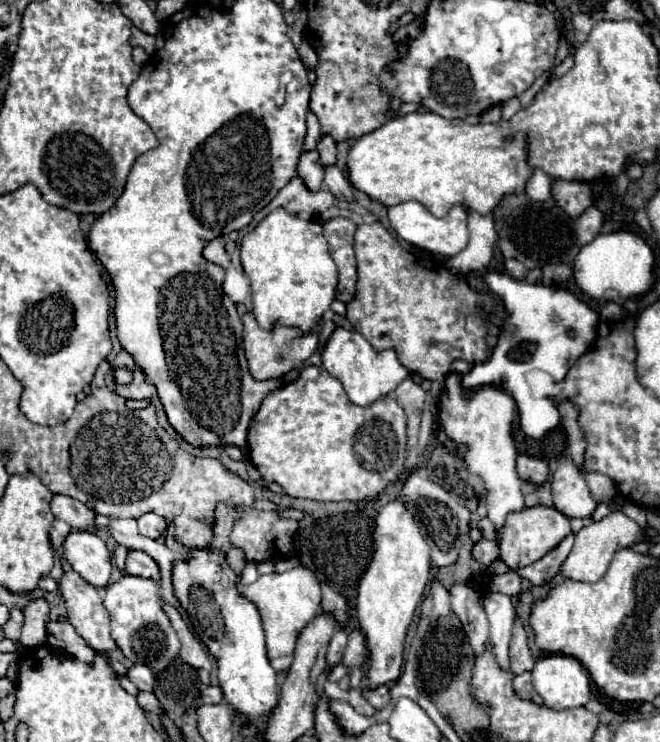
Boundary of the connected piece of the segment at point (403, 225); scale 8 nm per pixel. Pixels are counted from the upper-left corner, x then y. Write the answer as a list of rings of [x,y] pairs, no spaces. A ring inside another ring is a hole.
[[[408,201],[408,203],[400,203],[396,207],[388,209],[388,219],[390,219],[390,227],[396,231],[396,235],[400,239],[404,239],[410,245],[416,245],[420,249],[426,249],[430,253],[436,255],[446,255],[446,257],[454,257],[458,255],[466,245],[468,245],[468,223],[466,223],[468,211],[462,205],[454,205],[450,209],[450,213],[442,219],[432,217],[432,213],[416,203],[416,201]]]

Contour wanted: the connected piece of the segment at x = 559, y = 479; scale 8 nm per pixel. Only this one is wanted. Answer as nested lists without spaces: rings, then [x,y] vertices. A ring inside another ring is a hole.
[[[570,455],[560,457],[560,465],[552,475],[552,493],[554,507],[570,519],[590,517],[598,505],[588,485],[584,483],[580,469],[576,469],[576,465],[572,463]]]

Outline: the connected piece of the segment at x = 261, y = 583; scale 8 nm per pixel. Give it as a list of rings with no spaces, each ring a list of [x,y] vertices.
[[[294,567],[284,573],[260,575],[252,585],[242,589],[242,595],[250,599],[262,617],[268,657],[276,659],[282,655],[292,655],[298,633],[306,623],[310,623],[322,611],[322,589],[316,573],[310,567]]]

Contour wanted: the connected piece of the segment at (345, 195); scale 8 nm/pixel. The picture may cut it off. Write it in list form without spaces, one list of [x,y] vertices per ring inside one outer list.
[[[328,167],[324,169],[324,183],[328,185],[328,189],[332,191],[332,195],[340,201],[354,201],[354,189],[348,183],[346,175],[338,169],[338,167]]]

